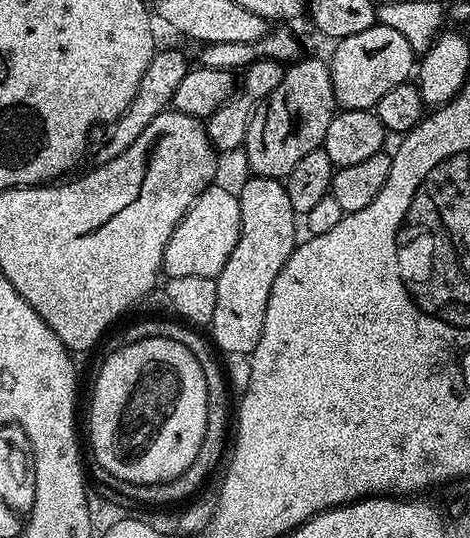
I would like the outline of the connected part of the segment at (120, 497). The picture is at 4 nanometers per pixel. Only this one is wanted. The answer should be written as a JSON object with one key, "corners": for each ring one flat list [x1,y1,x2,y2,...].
{"corners":[[145,318,142,322,133,322,130,326,123,327,114,336,112,345,119,347,135,344,139,340,147,340,148,338,166,338,167,340,175,340,179,344,183,344,194,354,209,379,209,407,207,408,207,428,203,436,203,444,199,444,199,453,195,455,195,460,191,460,191,468,187,468,187,472,183,472,178,478,170,482,160,482,150,486,136,486,127,480,119,480,114,474,107,472,107,468,96,464,90,465,87,470,87,478,91,483,92,489,99,497,103,497,104,500,109,500,117,505,132,508,132,506,165,506,168,502,181,502,184,498,191,497,204,484,205,477,220,464,221,457,223,457,223,462,227,454,225,433,228,430,230,433,231,430,231,402,229,406,229,390,225,387,225,374,221,371,220,364,217,363,218,355,215,353,214,347,206,339,205,343,197,335,200,333,196,329,190,328,180,321,172,321,160,322,157,318]]}

